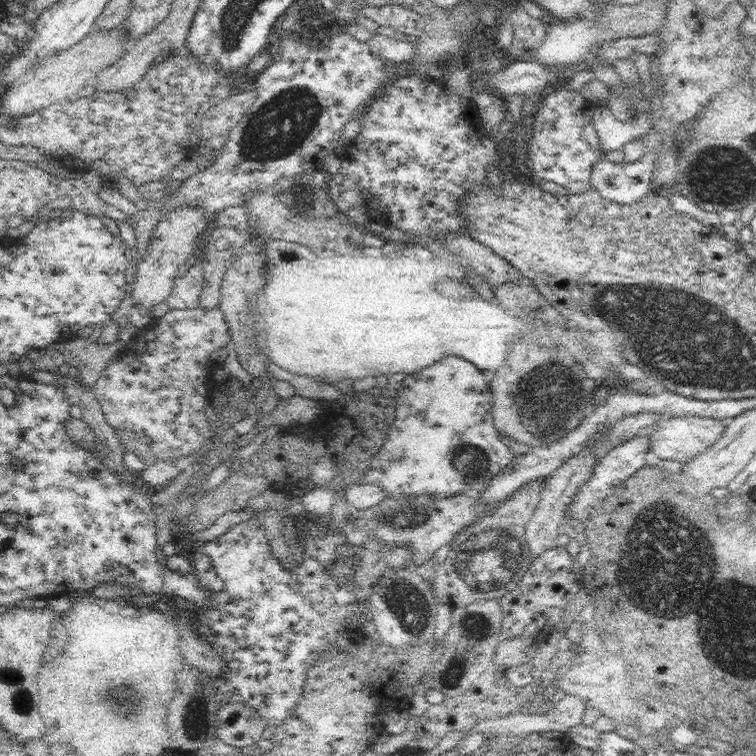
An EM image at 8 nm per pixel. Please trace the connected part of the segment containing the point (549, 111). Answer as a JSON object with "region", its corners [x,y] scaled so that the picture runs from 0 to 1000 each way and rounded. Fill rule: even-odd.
{"region":[[[763,119],[734,120],[720,127],[713,135],[712,146],[706,149],[706,161],[702,171],[697,172],[696,188],[700,189],[698,204],[704,212],[704,233],[712,241],[733,241],[750,250],[755,258],[767,258],[775,255],[783,249],[783,222],[786,217],[791,217],[791,212],[798,209],[800,202],[794,194],[788,171],[786,171],[784,146],[792,138],[782,136],[780,132],[772,130],[769,122]]]}

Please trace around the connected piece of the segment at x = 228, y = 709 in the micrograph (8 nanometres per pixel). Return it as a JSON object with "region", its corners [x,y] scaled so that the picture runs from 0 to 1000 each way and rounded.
{"region":[[[299,930],[291,934],[288,944],[288,974],[307,987],[331,987],[344,981],[352,966],[349,952],[325,931]]]}

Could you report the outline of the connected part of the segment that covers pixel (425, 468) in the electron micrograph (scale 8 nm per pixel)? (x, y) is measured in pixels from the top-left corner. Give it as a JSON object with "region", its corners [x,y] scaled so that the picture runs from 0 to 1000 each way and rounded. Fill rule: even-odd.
{"region":[[[590,471],[566,487],[542,495],[530,513],[534,516],[526,516],[524,553],[513,582],[504,590],[503,598],[492,603],[489,622],[476,638],[495,638],[516,657],[548,657],[550,661],[606,652],[632,653],[655,627],[677,611],[680,599],[672,601],[675,595],[669,585],[651,561],[651,515],[640,503],[640,492],[624,479],[608,471]]]}

